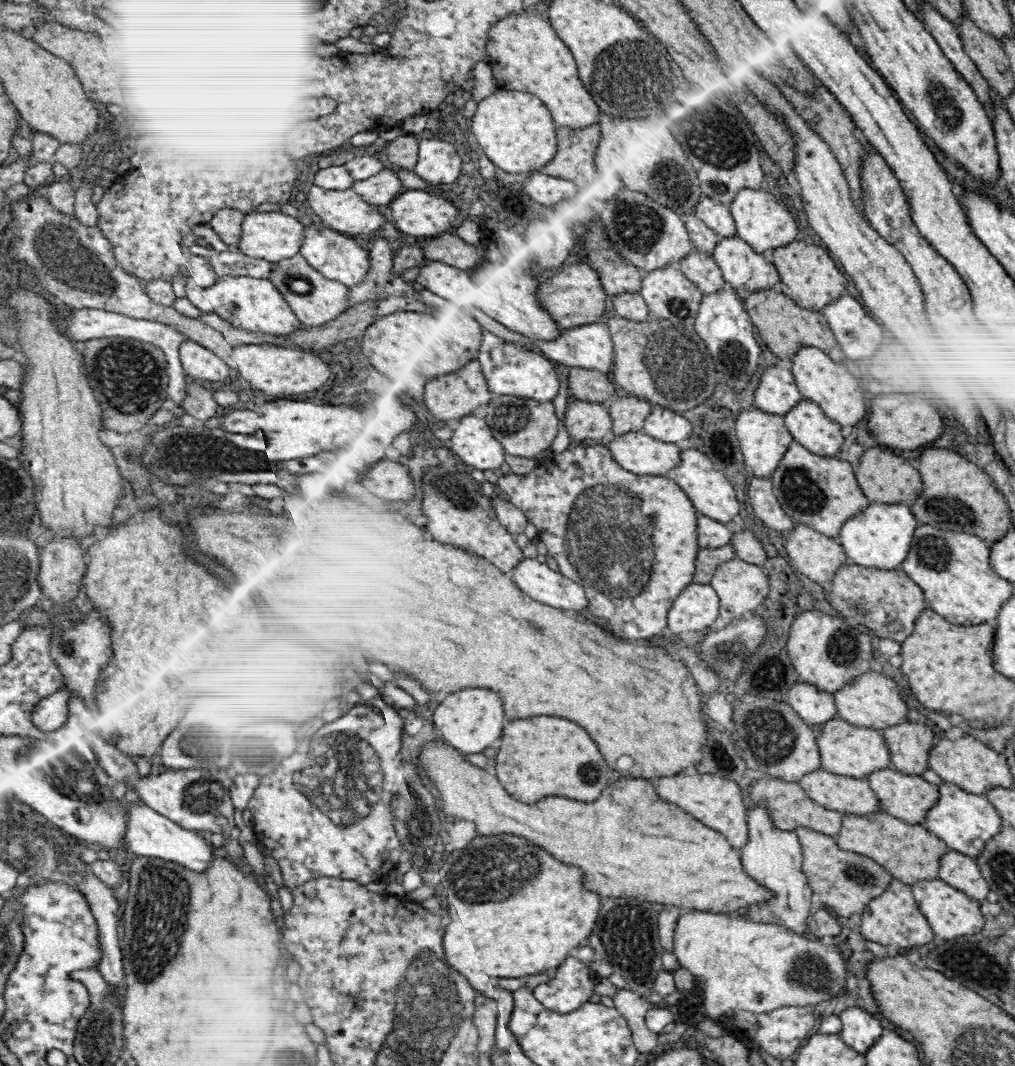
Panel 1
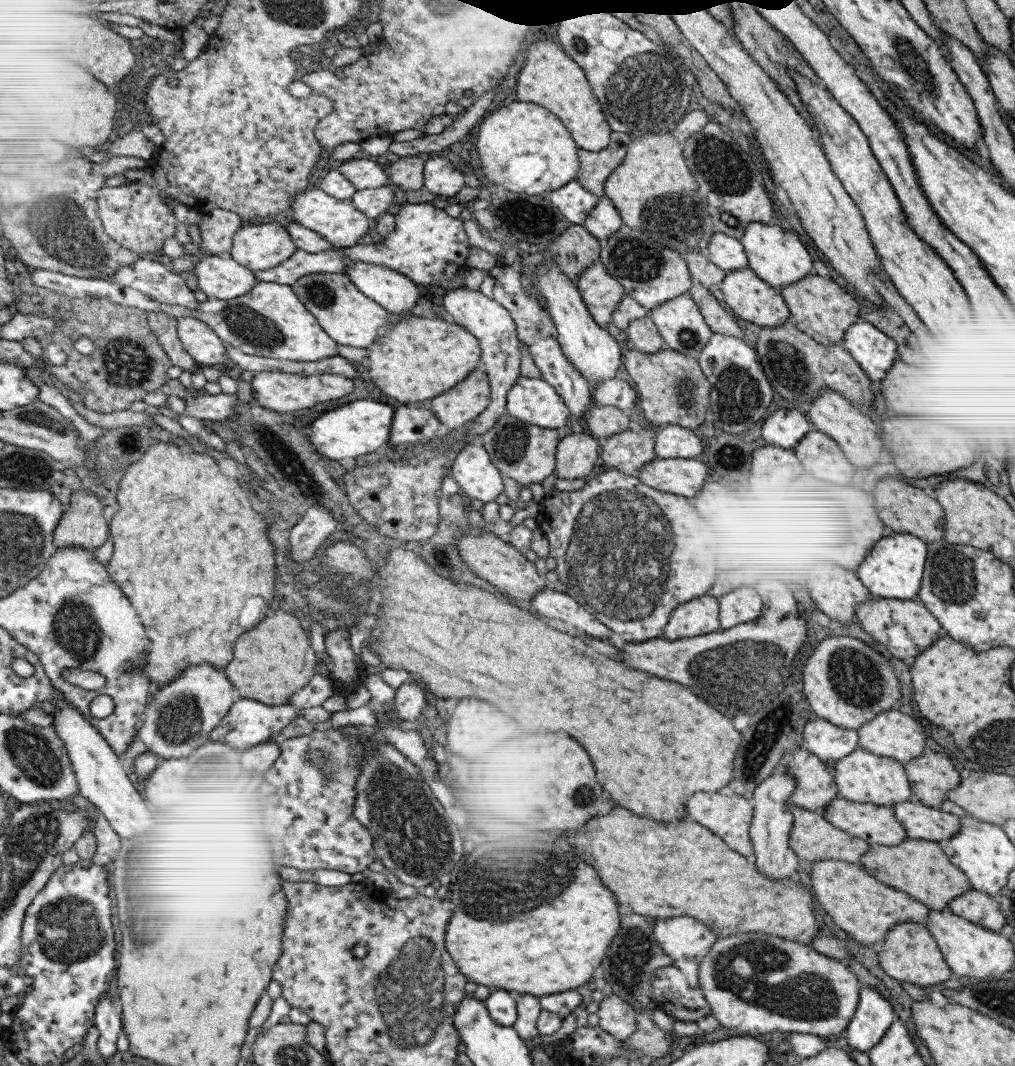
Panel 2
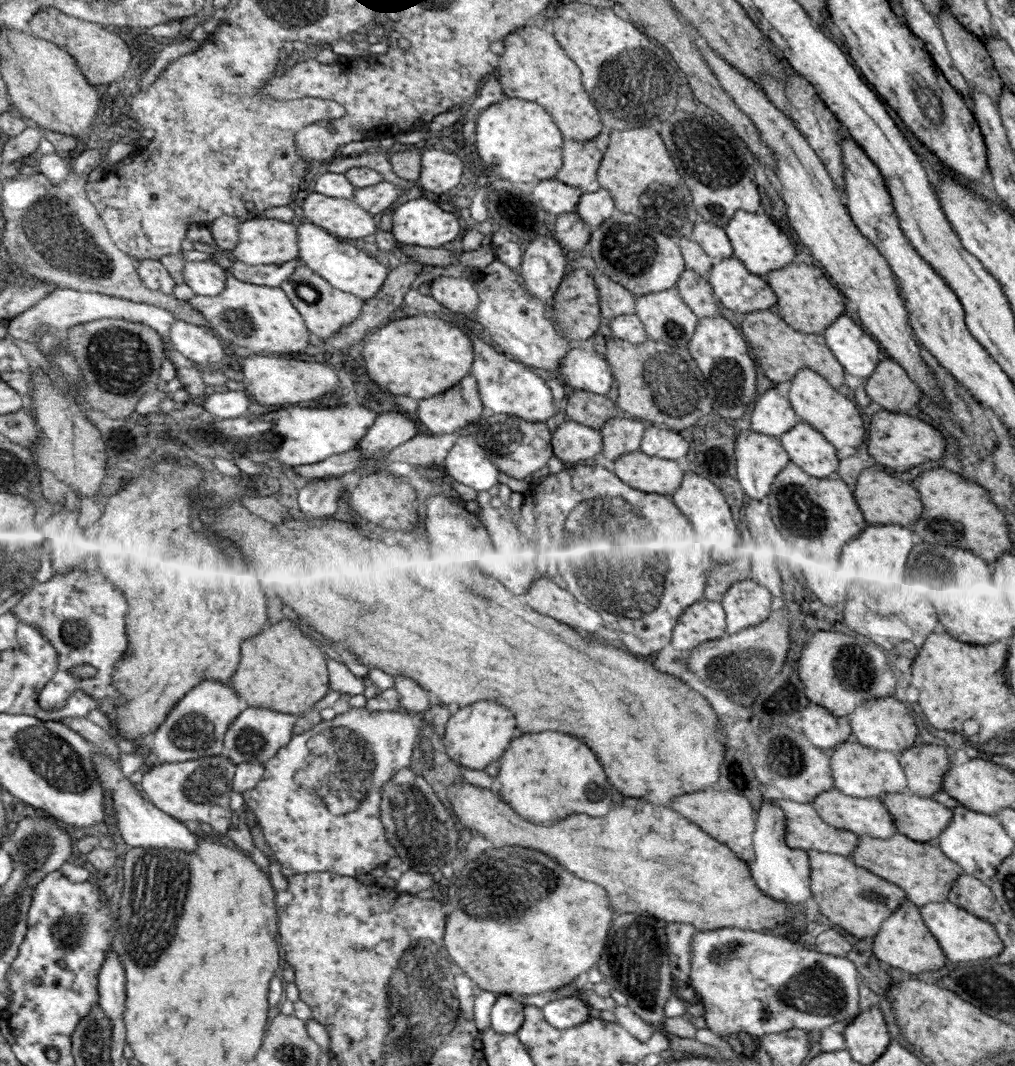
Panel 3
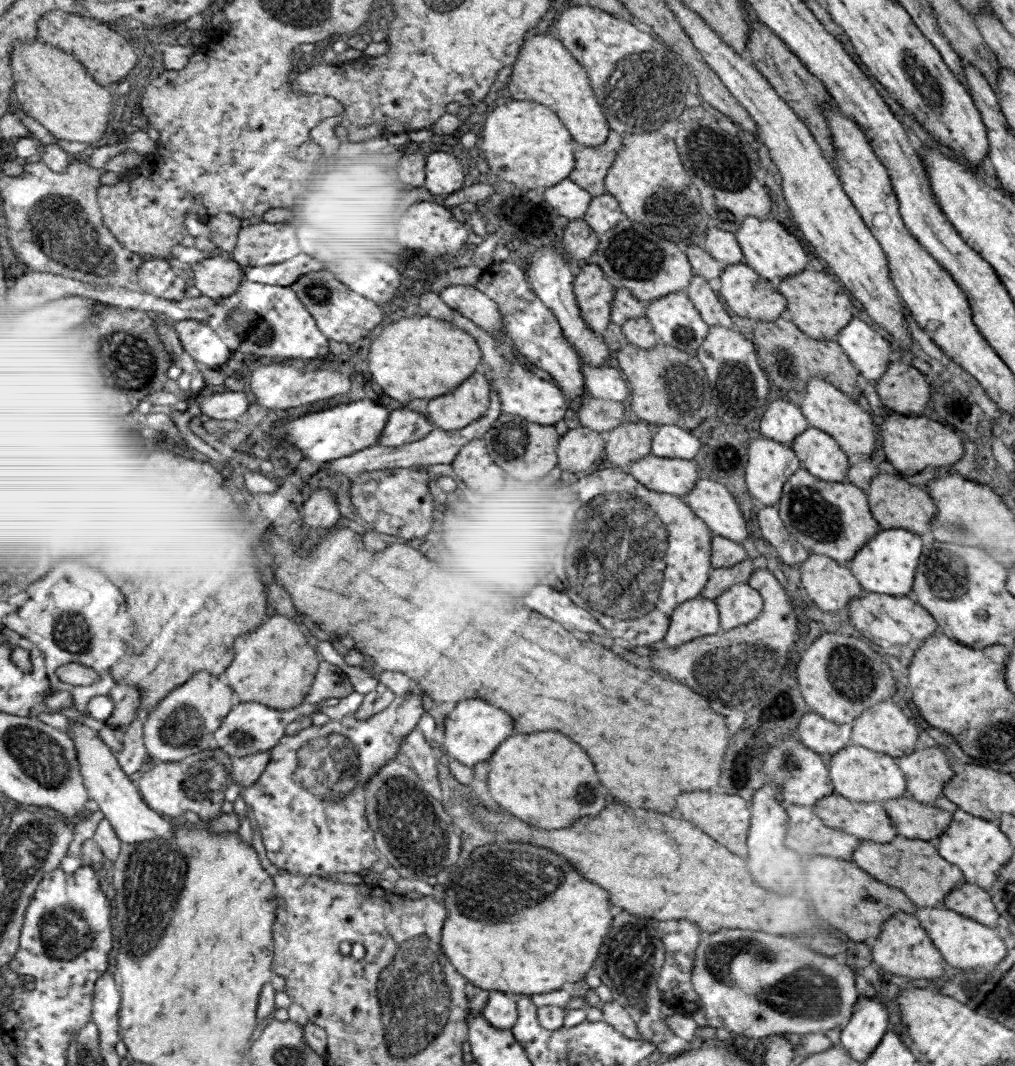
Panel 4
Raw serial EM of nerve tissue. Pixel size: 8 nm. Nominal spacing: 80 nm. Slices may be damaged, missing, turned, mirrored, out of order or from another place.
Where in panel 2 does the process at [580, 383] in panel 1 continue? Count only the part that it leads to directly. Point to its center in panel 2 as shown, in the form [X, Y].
[604, 422]

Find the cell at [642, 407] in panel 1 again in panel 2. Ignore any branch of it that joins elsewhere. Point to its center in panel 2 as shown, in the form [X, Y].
[627, 451]

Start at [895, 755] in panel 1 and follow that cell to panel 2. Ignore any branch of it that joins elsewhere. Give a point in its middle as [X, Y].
[931, 775]

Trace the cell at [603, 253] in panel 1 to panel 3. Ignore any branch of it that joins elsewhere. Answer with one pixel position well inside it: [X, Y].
[614, 300]

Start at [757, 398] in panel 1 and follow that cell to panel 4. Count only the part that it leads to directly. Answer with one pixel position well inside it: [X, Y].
[782, 422]

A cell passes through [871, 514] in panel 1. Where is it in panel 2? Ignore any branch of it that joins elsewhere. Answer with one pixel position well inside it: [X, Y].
[894, 569]

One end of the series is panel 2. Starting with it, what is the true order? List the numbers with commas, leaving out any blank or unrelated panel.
2, 4, 3, 1

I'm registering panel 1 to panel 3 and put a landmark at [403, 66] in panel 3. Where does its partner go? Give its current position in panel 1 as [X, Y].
[400, 59]

